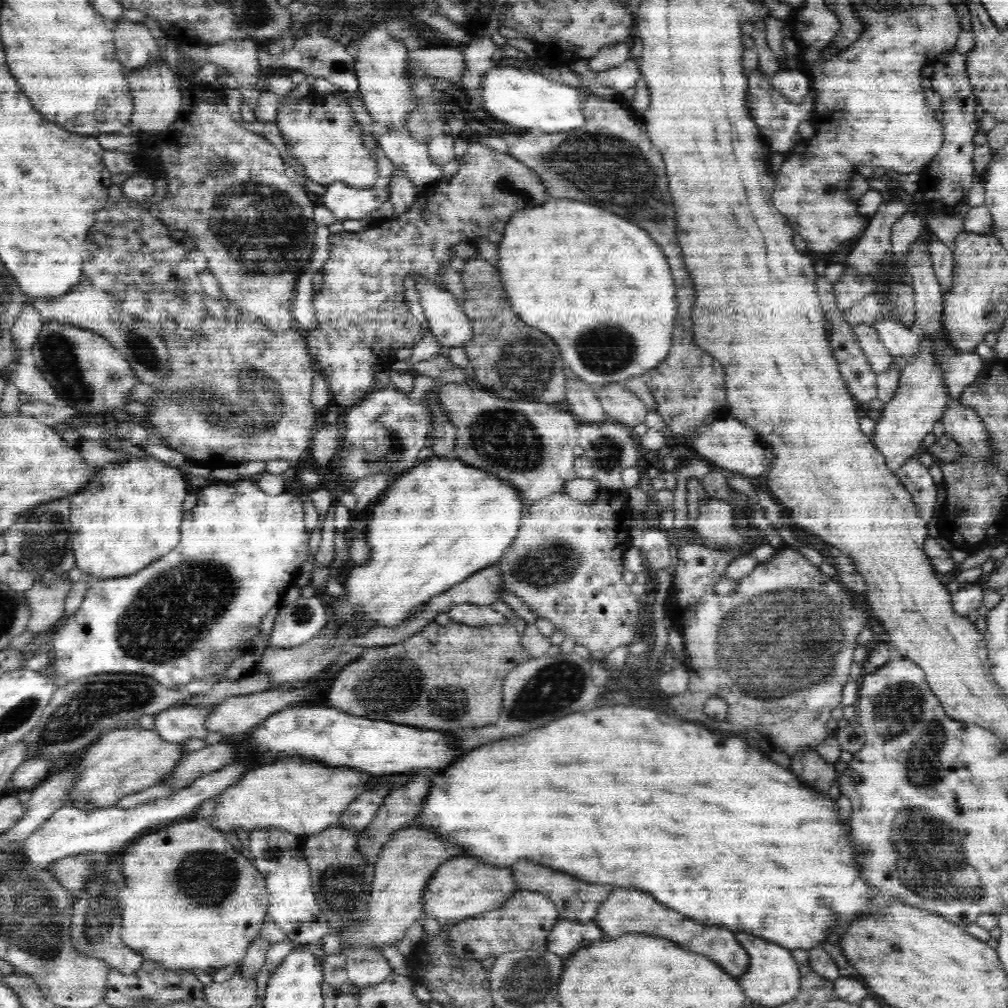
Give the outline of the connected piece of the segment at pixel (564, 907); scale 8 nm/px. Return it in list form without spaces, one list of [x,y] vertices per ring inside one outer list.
[[[526,860],[515,862],[512,873],[516,876],[519,890],[528,890],[532,892],[542,892],[546,895],[559,911],[559,918],[564,920],[576,920],[586,922],[593,920],[597,915],[602,900],[606,900],[612,894],[612,886],[596,886],[596,884],[588,884],[582,880],[576,880],[572,873],[563,872],[560,869],[546,868],[540,864],[532,864]]]

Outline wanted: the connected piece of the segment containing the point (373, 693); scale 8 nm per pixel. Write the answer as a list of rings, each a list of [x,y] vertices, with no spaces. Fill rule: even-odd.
[[[451,621],[447,625],[430,622],[422,632],[396,644],[366,648],[363,655],[335,674],[328,692],[330,705],[352,716],[386,720],[394,724],[419,728],[446,729],[460,732],[463,728],[495,723],[501,713],[505,676],[517,664],[532,659],[522,649],[521,639],[512,625],[468,626]]]

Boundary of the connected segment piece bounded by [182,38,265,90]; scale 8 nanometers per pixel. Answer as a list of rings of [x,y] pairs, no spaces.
[[[246,38],[242,40],[227,40],[226,43],[218,45],[200,46],[202,50],[182,50],[182,54],[186,56],[186,60],[192,60],[192,62],[200,64],[201,68],[208,63],[214,63],[218,67],[225,68],[238,81],[238,88],[240,89],[244,86],[260,86],[263,90],[261,81],[265,70],[260,67],[258,61],[260,46],[253,40]]]

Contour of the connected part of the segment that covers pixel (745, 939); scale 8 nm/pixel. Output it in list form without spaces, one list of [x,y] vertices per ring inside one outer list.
[[[746,932],[735,933],[736,940],[739,941],[750,956],[748,970],[742,977],[738,977],[740,987],[744,990],[744,995],[750,998],[755,1005],[764,1007],[776,1007],[790,1003],[800,991],[800,970],[798,963],[790,953],[790,949],[775,941],[764,940],[763,937],[754,936]]]

